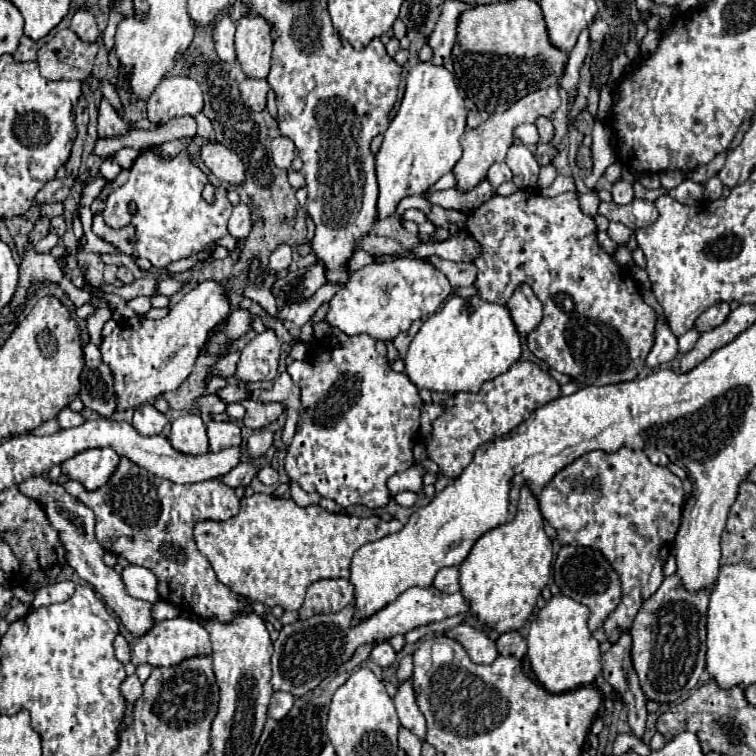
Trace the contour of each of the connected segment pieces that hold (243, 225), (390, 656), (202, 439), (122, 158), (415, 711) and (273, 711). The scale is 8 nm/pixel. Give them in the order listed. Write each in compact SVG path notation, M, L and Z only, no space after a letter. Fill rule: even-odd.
M245 203L233 207L233 213L229 217L229 233L235 239L245 239L251 233L251 210Z
M383 641L383 643L377 643L371 651L371 659L379 665L379 667L389 667L395 663L395 651L393 647L389 645L389 641Z
M181 415L175 419L171 427L171 445L189 455L203 455L209 451L209 439L207 439L207 427L199 415Z
M125 147L125 149L121 149L119 153L115 153L115 155L111 155L111 157L115 157L123 167L131 167L133 165L133 161L137 159L137 151L135 149L129 149L129 147ZM129 151L131 151L131 155L129 155Z
M411 677L405 679L393 697L399 721L403 727L407 727L411 733L415 733L419 739L425 739L425 717L421 715L417 701L415 701L415 691L413 691L413 681Z
M283 691L273 693L267 715L269 715L271 719L275 719L275 721L283 719L283 717L289 713L289 709L293 707L293 701L295 701L295 697L291 697L291 693L283 693Z

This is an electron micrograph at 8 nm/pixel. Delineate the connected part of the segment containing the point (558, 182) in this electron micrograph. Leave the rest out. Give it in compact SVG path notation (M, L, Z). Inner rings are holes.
M559 175L559 177L553 181L551 187L547 187L545 191L541 191L541 195L543 195L543 197L555 197L555 195L561 195L561 193L567 193L567 191L577 191L577 189L575 189L575 183L573 183L573 179Z

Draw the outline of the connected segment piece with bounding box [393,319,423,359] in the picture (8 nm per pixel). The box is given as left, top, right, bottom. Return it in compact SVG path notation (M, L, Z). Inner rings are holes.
M417 319L417 321L413 321L413 323L411 323L411 327L409 327L407 331L399 333L399 335L393 339L393 345L399 349L399 355L401 355L401 359L403 359L403 355L407 353L407 347L409 347L411 339L415 337L415 333L419 331L419 327L421 327L421 325L423 325L423 321L421 321L421 319Z

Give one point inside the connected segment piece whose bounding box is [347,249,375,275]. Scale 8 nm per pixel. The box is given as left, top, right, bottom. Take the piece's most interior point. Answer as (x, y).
(359, 259)

